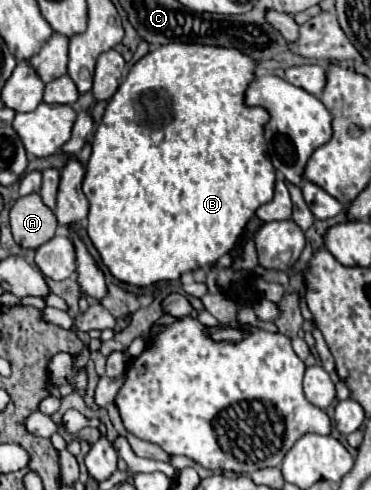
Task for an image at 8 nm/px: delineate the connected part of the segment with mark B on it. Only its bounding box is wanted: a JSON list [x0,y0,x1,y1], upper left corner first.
[84,44,274,288]

